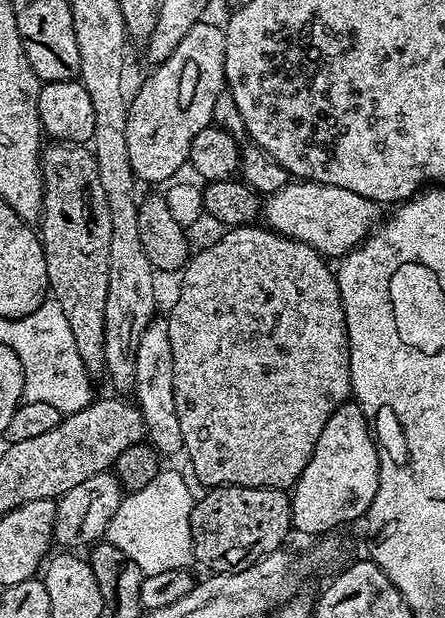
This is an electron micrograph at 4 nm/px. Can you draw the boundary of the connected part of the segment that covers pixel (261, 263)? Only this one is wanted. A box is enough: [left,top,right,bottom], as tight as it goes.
[165,225,352,489]

